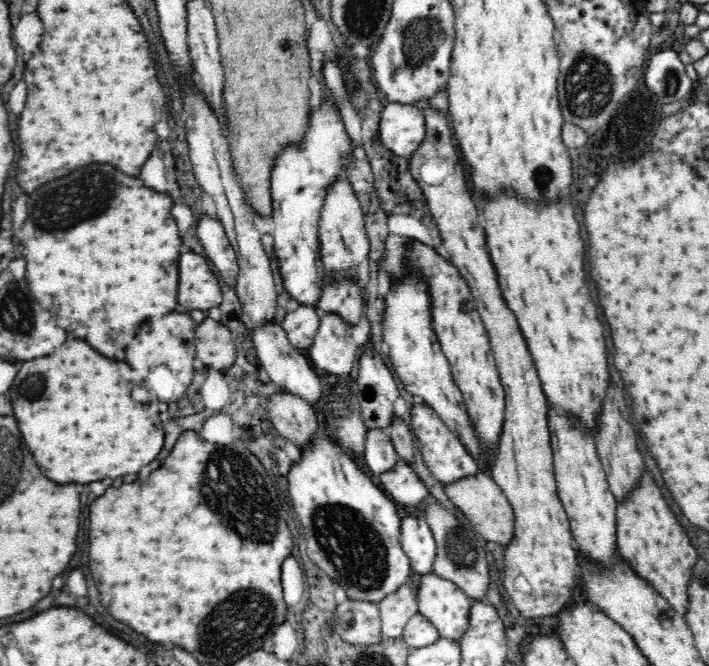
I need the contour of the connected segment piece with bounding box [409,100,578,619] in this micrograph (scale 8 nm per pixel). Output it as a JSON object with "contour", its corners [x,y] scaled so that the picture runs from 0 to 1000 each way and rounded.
{"contour":[[[605,152],[587,153],[601,176],[601,204],[577,239],[580,264],[595,284],[633,392],[656,417],[669,444],[712,592],[712,637],[693,707],[725,770],[725,805],[712,823],[708,878],[718,901],[740,928],[787,929],[790,916],[807,901],[815,833],[797,763],[786,740],[773,635],[774,604],[729,477],[714,459],[698,399],[688,384],[684,344],[671,329],[674,318],[669,302],[674,297],[666,293],[657,246],[638,210],[638,192],[629,179],[632,167],[621,170],[609,164]]]}

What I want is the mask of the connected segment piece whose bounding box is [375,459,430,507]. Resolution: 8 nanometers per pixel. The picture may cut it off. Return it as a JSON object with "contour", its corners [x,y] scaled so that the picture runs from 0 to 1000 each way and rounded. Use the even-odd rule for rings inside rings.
{"contour":[[[563,689],[553,706],[529,716],[543,742],[570,760],[590,760],[606,742],[575,695]]]}

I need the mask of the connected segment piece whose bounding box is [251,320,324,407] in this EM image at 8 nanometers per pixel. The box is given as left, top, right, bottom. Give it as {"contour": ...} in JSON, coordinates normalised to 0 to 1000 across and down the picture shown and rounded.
{"contour":[[[384,480],[375,489],[361,492],[357,508],[357,518],[362,529],[362,538],[371,547],[382,572],[394,581],[399,581],[405,589],[419,595],[437,607],[437,611],[449,610],[457,595],[457,577],[454,577],[450,557],[440,553],[434,541],[422,532],[405,509],[403,497],[389,480]]]}

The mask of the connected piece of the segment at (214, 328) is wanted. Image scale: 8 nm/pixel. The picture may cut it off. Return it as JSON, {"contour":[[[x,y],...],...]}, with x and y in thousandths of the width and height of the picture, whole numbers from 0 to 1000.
{"contour":[[[292,476],[275,495],[276,538],[285,541],[291,554],[322,556],[333,541],[333,518],[320,489]]]}

